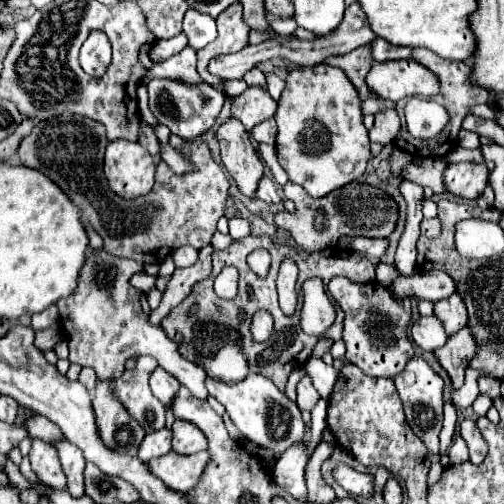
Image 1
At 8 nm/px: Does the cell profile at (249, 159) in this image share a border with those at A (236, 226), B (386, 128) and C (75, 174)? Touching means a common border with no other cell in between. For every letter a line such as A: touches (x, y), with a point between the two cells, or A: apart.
A: apart
B: apart
C: touches (225, 172)

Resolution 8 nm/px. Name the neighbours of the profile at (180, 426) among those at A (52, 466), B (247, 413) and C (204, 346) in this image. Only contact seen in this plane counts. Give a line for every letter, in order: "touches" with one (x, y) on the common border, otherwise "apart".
A: apart
B: apart
C: apart

